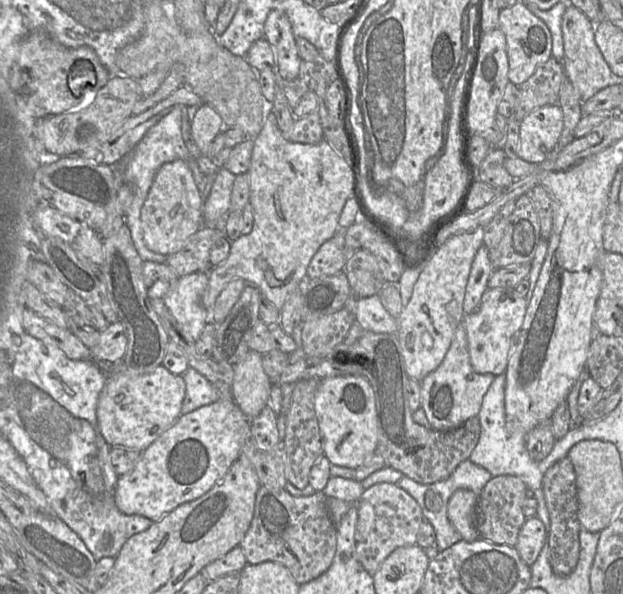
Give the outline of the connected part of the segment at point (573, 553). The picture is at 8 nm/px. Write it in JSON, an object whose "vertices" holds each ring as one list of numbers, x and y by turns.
{"vertices":[[566,456,557,461,546,471,542,482,551,522,551,529,548,535,548,544,550,541,551,567,556,575,564,577,571,574,575,569,580,555,579,531,581,524,577,516,578,498,576,474,571,460]]}

